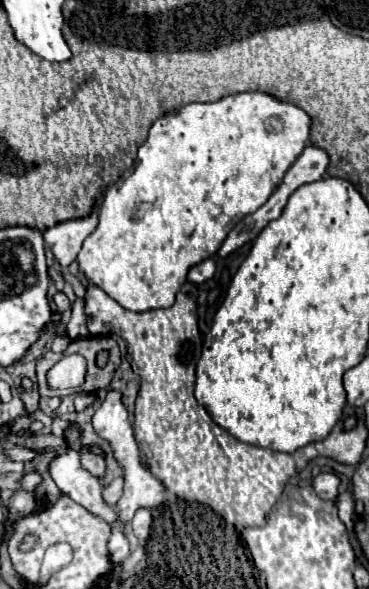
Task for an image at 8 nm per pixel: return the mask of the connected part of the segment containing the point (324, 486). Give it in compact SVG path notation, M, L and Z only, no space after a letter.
M320 473L312 483L312 487L320 499L336 499L338 485L340 485L340 479L334 473Z

